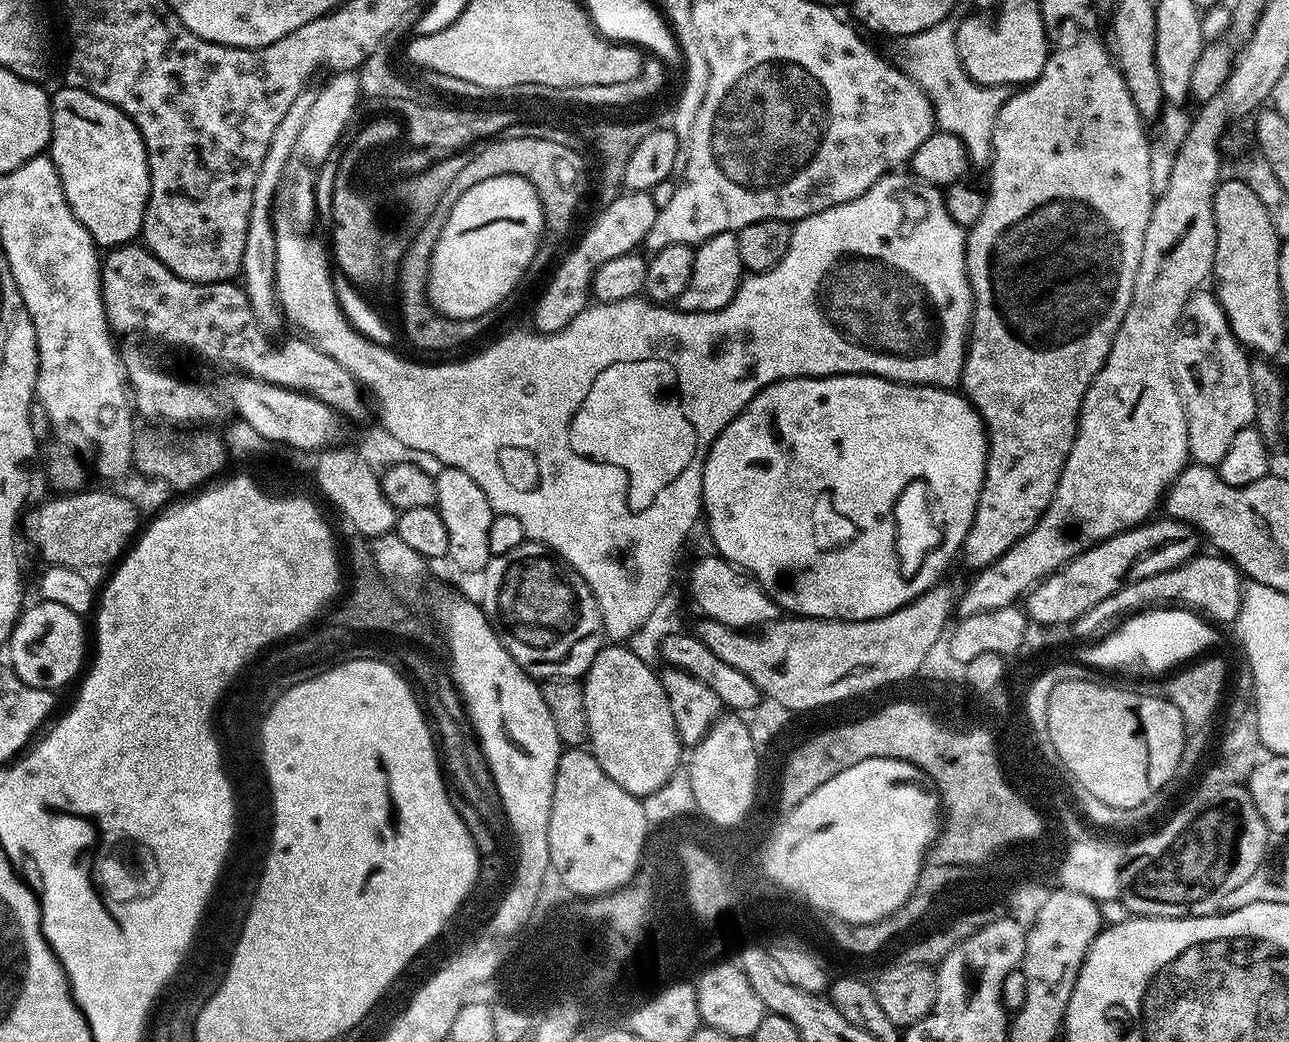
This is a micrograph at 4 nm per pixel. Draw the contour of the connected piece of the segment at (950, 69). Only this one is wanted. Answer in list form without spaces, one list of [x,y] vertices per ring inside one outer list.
[[[949,18],[938,22],[938,26],[930,26],[930,30],[899,37],[895,41],[894,63],[930,98],[937,129],[962,138],[973,165],[987,165],[992,159],[994,122],[998,118],[998,110],[1002,110],[1008,101],[1010,92],[1007,87],[995,88],[969,78],[958,58],[956,26],[957,21]]]

